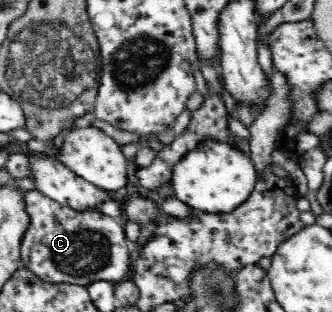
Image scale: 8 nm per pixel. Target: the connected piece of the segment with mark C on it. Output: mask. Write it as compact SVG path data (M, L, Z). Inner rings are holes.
M36 189L24 192L24 204L30 216L30 227L21 243L21 266L34 272L41 280L55 284L88 287L97 281L110 281L116 284L129 279L133 272L133 246L125 237L122 222L113 220L97 210L74 211L70 206L60 205Z

